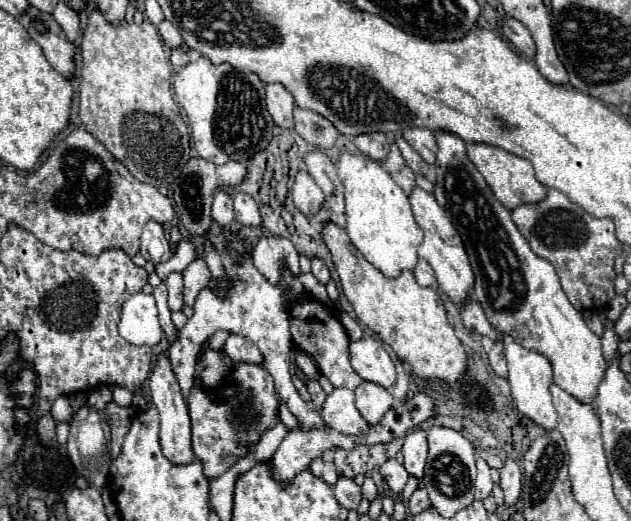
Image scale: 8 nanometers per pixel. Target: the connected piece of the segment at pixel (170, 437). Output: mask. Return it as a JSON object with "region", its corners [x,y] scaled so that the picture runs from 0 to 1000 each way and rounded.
{"region":[[[258,678],[249,685],[249,697],[236,720],[236,747],[239,747],[239,770],[246,774],[255,800],[252,846],[258,858],[258,873],[274,889],[300,889],[306,881],[306,862],[303,862],[303,804],[296,789],[296,770],[281,739],[281,724],[274,724],[274,704],[268,701],[268,685]]]}

